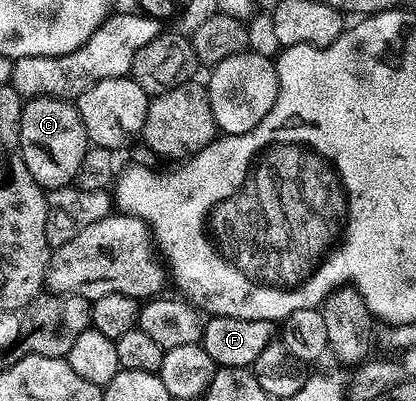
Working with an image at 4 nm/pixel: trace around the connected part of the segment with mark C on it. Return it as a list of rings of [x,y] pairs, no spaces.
[[[33,96],[25,103],[20,123],[18,159],[26,162],[30,178],[34,178],[40,188],[69,187],[75,181],[78,166],[82,166],[82,158],[86,158],[89,147],[86,126],[82,126],[82,118],[73,101],[53,96]]]

